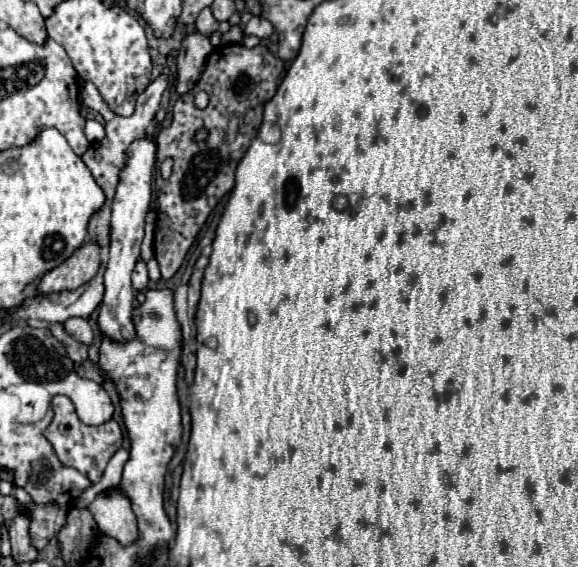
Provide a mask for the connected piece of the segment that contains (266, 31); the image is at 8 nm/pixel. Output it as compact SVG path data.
M253 16L245 28L243 28L243 34L245 36L257 36L257 38L269 38L273 34L273 24L265 18L259 18L259 16Z

